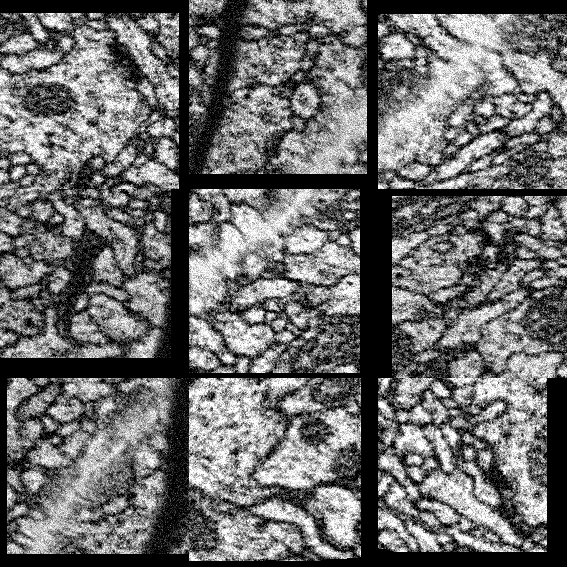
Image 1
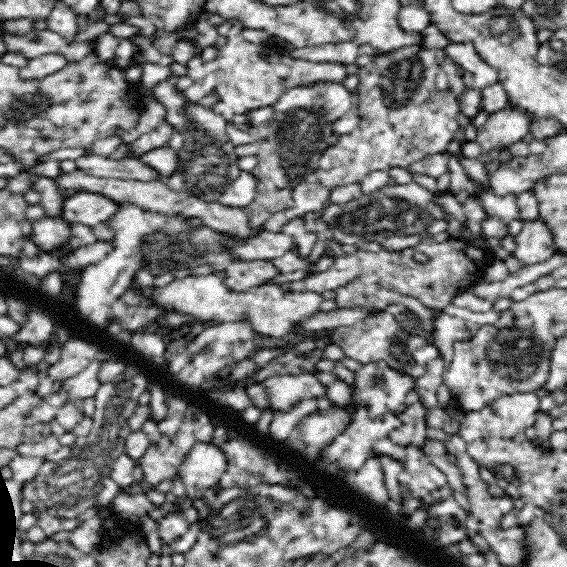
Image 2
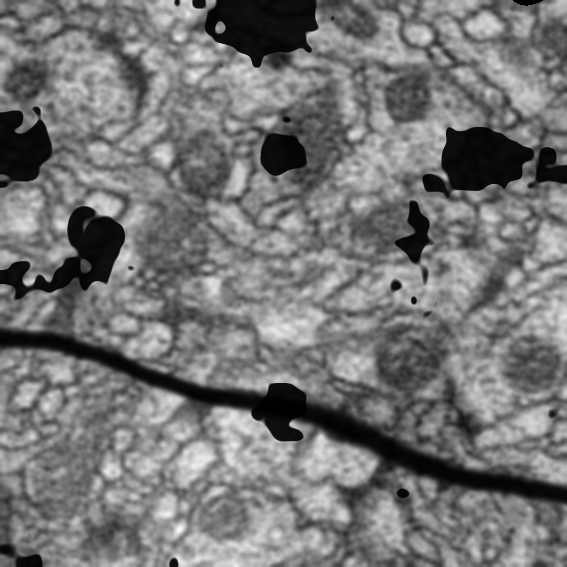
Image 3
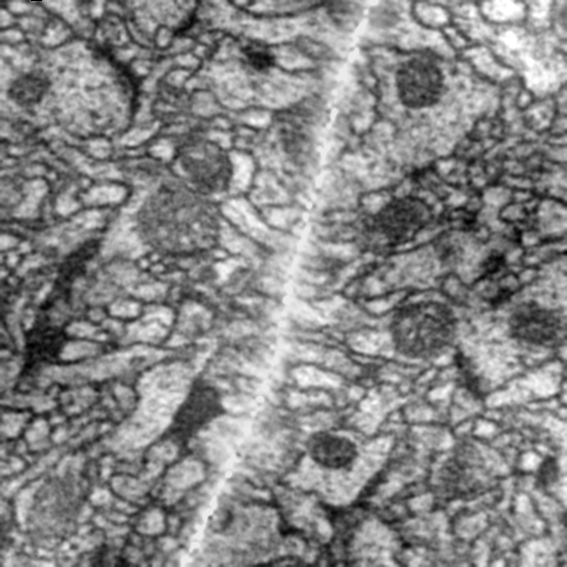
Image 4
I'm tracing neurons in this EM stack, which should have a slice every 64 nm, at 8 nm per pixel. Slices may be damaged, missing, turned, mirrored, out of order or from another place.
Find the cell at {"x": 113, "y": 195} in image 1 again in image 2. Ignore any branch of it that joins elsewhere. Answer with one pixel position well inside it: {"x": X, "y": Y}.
{"x": 81, "y": 236}

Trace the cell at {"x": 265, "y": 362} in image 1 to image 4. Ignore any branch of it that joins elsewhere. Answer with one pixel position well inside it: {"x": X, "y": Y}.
{"x": 300, "y": 401}

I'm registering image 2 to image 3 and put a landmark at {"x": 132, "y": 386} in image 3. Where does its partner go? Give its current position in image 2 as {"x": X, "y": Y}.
{"x": 145, "y": 392}

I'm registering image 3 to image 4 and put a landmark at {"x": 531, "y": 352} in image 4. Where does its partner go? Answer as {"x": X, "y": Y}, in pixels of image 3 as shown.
{"x": 527, "y": 392}

